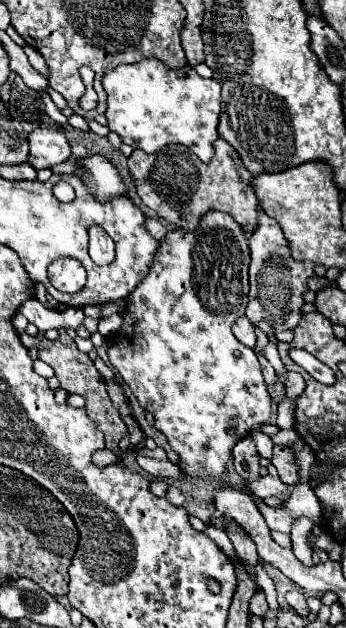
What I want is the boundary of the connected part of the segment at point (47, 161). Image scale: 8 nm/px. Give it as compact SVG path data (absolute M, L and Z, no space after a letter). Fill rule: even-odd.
M34 129L28 135L30 159L34 169L46 169L70 159L70 143L60 129Z

